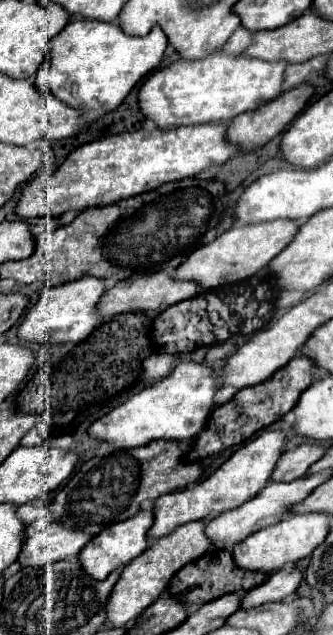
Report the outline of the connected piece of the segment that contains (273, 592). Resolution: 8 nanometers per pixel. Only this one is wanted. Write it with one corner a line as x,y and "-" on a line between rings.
285,567
275,571
263,585
253,587
253,591
247,591
241,603
241,609
249,609
249,607
257,607
261,603
269,603
269,601
281,601
287,599
289,595
293,595
299,587
303,579
303,569
299,567

